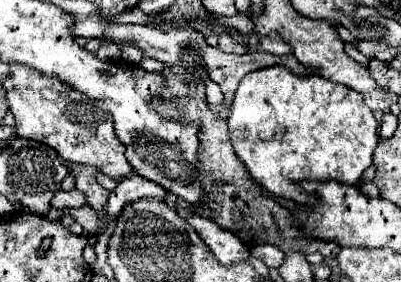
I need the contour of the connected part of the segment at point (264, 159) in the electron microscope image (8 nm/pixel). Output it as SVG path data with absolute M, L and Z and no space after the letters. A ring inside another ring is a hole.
M271 66L245 76L237 88L227 124L235 152L247 166L249 174L273 196L293 200L297 204L317 200L301 188L299 182L303 180L335 180L339 184L355 184L371 166L371 156L379 142L377 120L367 104L363 104L363 96L359 92L343 84L333 84L323 76L297 76L285 66Z

